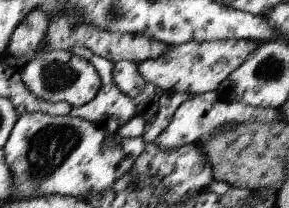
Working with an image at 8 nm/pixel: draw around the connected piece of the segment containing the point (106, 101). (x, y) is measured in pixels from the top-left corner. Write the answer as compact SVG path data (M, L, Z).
M80 45L73 46L70 51L94 65L101 78L101 87L90 102L81 107L72 107L69 114L84 118L85 121L108 131L108 134L116 133L120 126L135 116L135 104L116 86L113 79L114 63Z

